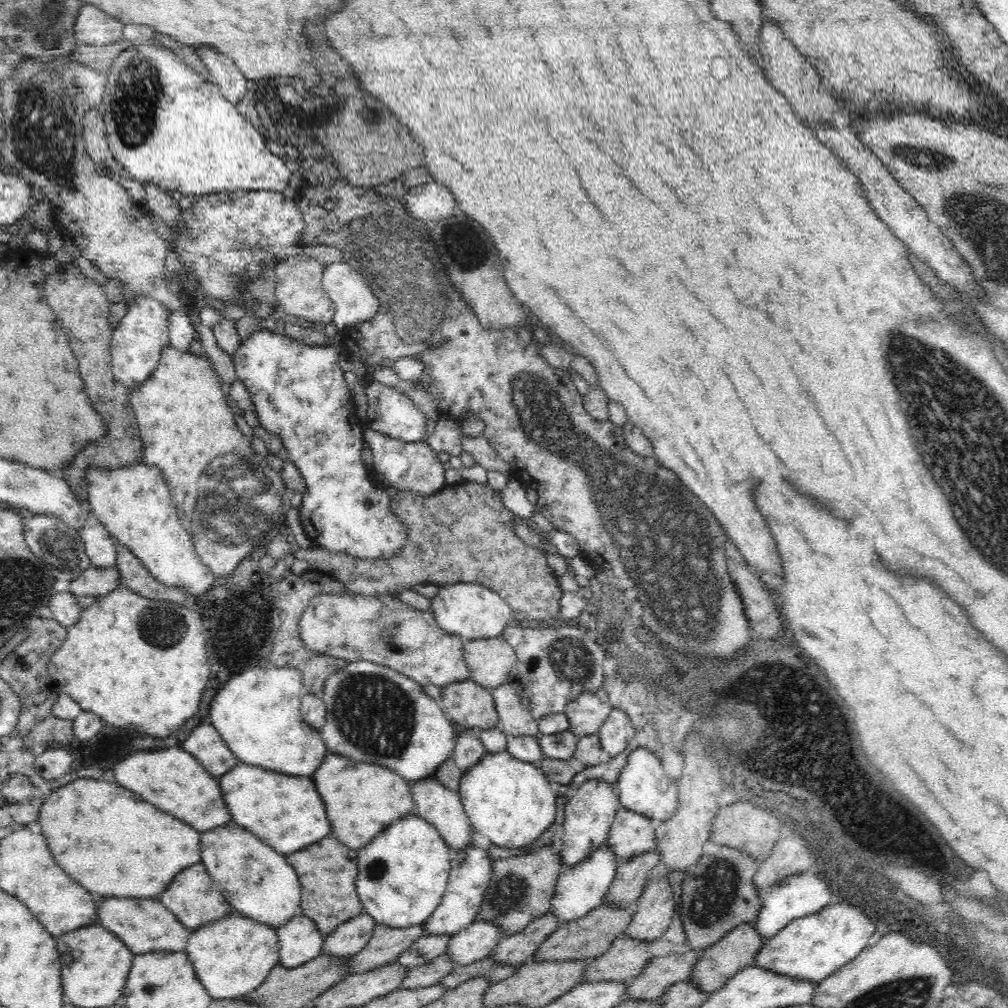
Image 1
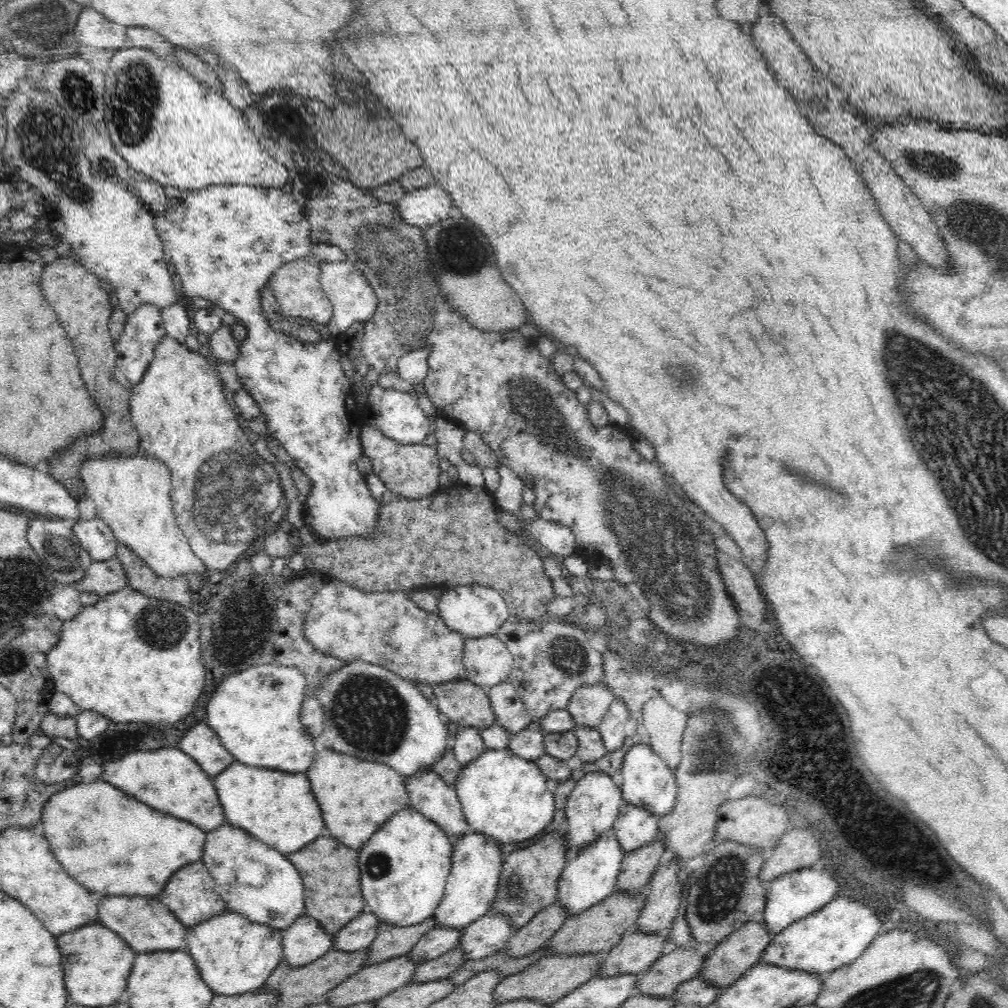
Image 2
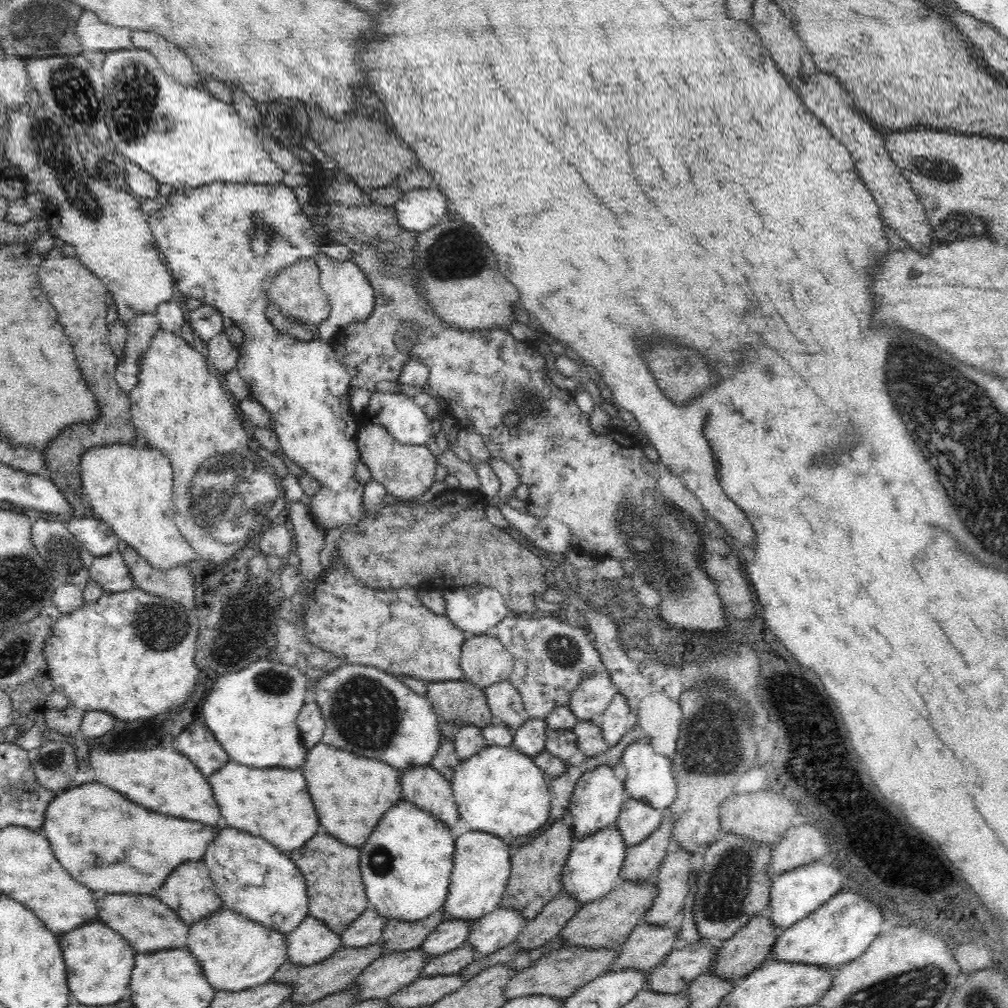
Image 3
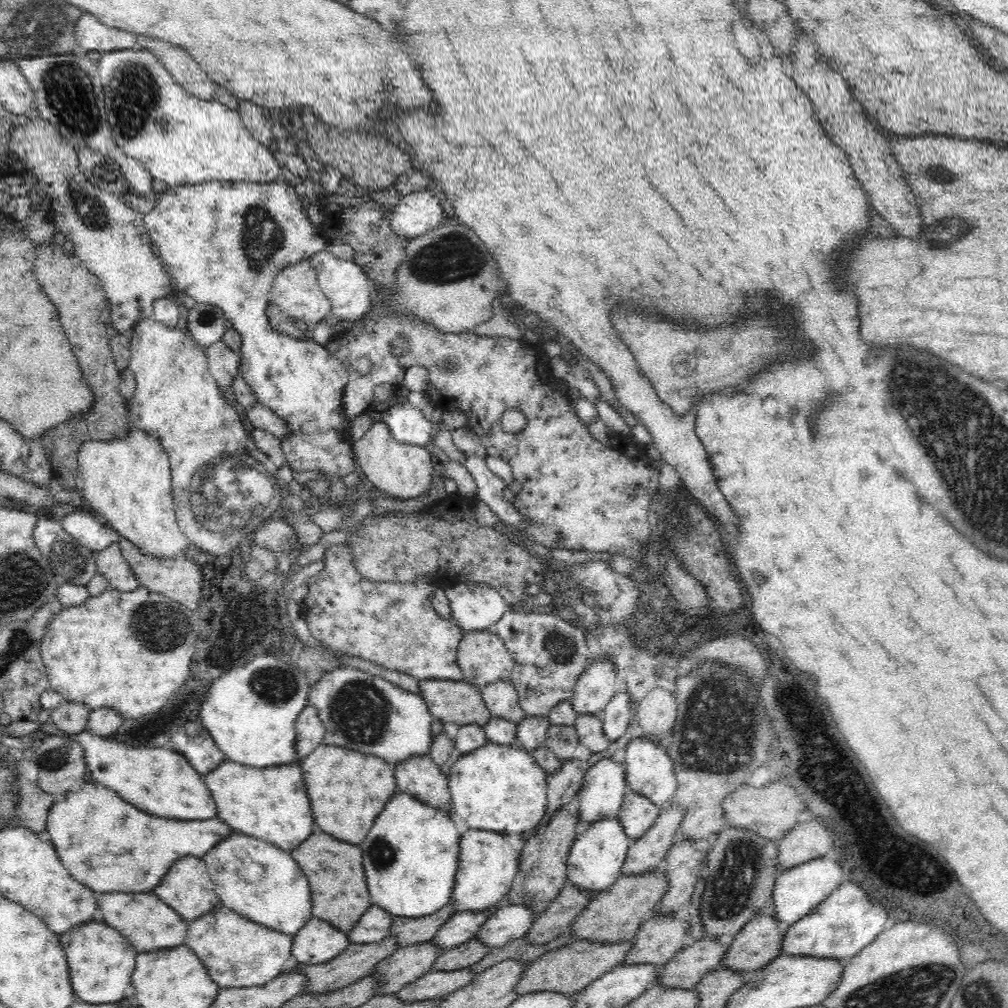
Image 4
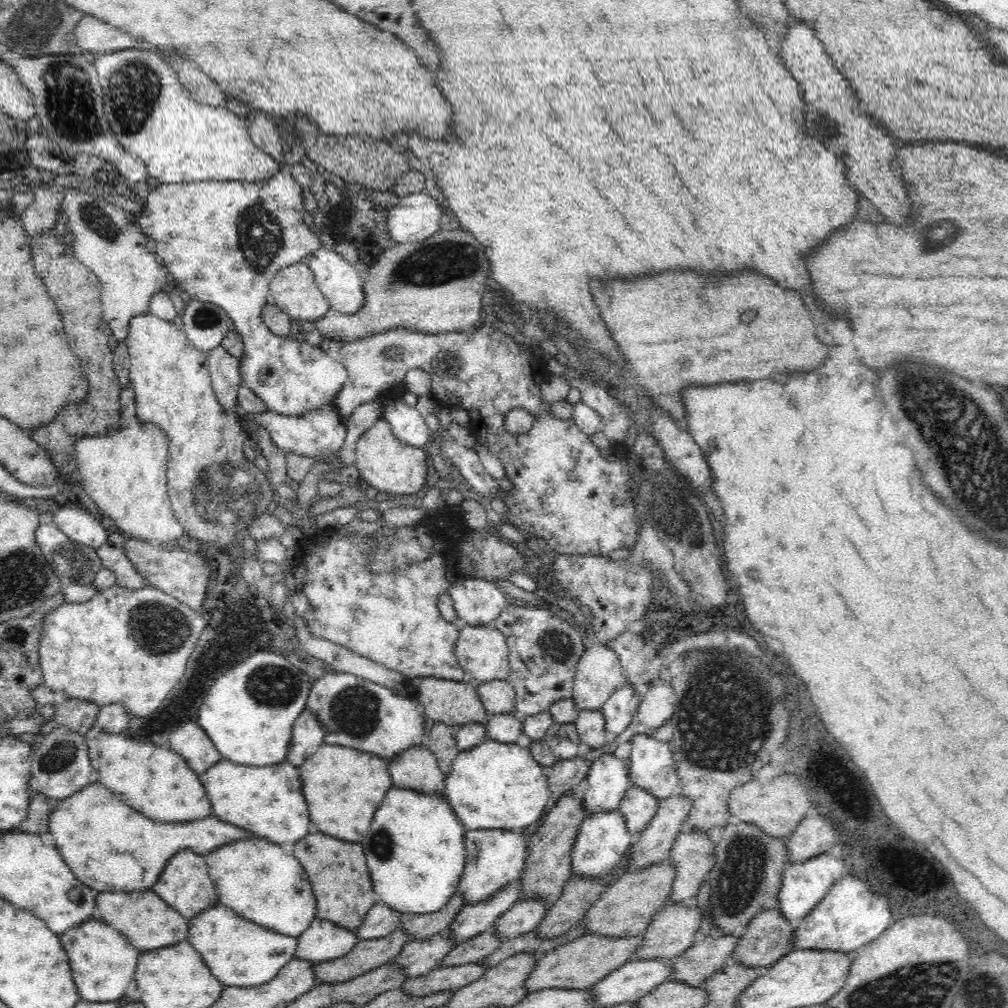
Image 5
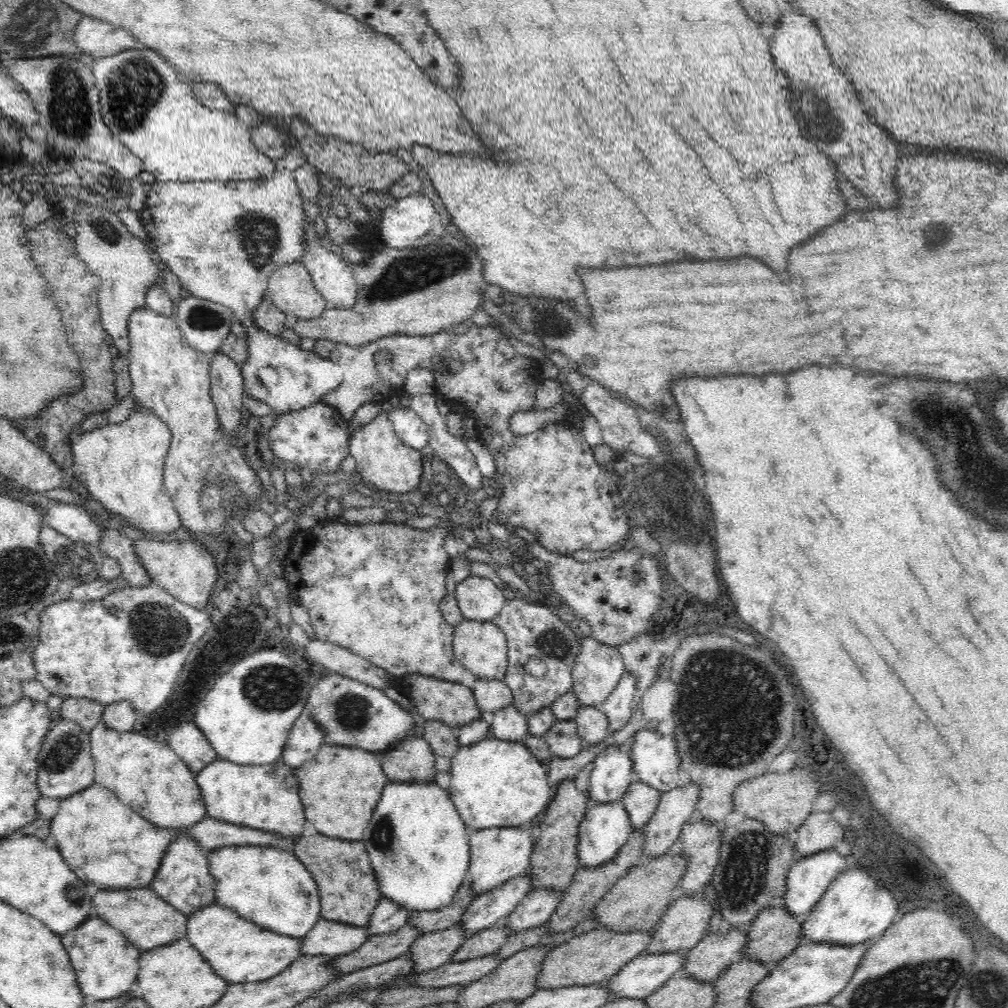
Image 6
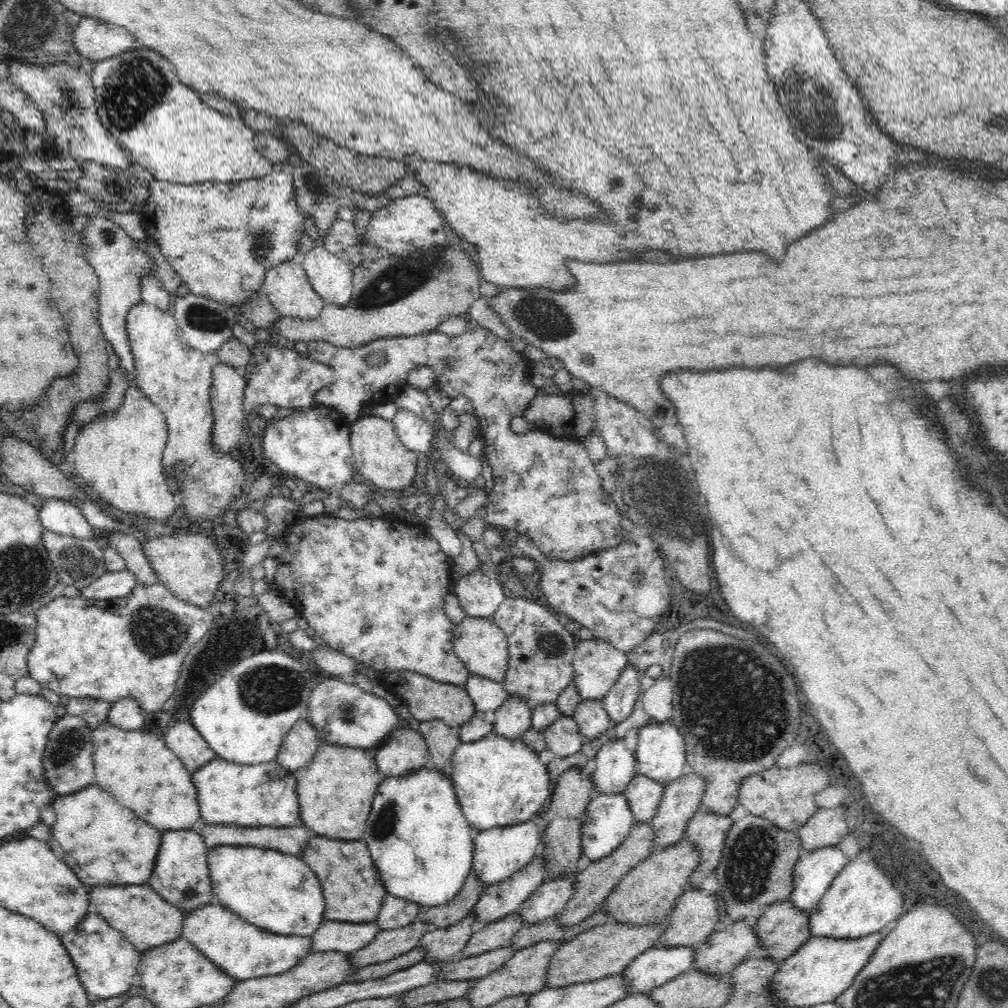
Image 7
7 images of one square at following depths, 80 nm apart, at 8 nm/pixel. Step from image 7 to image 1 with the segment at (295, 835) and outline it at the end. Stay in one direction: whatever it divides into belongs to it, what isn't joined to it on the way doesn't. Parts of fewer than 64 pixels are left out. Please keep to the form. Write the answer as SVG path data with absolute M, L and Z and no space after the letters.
M78 778L62 788L56 789L50 796L46 797L44 804L41 806L39 814L39 822L42 824L42 830L44 830L44 836L48 840L48 846L50 850L56 854L54 858L60 862L62 870L66 874L70 874L76 882L84 884L86 890L90 892L96 892L100 896L126 896L126 898L152 898L156 894L160 894L162 890L166 890L166 886L172 882L172 878L184 870L186 866L192 866L201 862L201 848L200 848L200 832L194 830L192 826L176 820L174 816L170 814L162 814L156 806L150 806L148 802L142 802L140 798L136 800L136 794L114 784L114 782L102 782L100 779L94 778Z

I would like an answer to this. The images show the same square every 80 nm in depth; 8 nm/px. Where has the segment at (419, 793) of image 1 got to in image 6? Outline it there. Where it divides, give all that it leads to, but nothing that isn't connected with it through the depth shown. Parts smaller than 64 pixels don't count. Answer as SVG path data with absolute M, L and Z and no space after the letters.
M408 735L378 756L390 781L435 781L435 756L422 737Z

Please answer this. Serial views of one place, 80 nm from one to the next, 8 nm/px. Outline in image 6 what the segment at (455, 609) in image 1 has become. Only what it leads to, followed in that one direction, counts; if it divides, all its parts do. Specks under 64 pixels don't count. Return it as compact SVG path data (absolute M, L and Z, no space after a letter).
M468 576L460 582L455 598L463 618L471 621L492 621L507 602L502 589L480 576Z

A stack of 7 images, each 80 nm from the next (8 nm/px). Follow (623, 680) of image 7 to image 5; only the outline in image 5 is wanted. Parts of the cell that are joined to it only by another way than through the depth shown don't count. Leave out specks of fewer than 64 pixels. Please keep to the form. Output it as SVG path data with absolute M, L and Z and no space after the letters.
M628 680L616 689L603 704L606 732L609 737L620 734L632 721L634 714L634 689Z

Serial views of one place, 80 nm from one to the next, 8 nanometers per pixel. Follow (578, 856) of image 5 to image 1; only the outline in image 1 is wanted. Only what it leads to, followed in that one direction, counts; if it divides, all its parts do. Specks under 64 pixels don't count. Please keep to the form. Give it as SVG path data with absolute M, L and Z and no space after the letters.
M608 840L602 843L600 848L592 851L588 858L582 859L574 866L563 865L563 869L557 878L554 896L550 901L550 910L560 919L560 922L570 922L582 918L604 903L604 898L610 888L610 884L617 874L617 857L613 849L608 845Z

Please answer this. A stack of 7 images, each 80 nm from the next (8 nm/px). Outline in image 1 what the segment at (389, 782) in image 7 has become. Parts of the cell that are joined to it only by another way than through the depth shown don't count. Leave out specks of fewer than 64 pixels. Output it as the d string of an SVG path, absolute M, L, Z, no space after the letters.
M408 813L391 822L368 846L358 852L358 874L356 892L362 903L363 912L374 918L376 924L405 929L425 923L440 906L449 883L452 848L446 845L442 835L426 819Z

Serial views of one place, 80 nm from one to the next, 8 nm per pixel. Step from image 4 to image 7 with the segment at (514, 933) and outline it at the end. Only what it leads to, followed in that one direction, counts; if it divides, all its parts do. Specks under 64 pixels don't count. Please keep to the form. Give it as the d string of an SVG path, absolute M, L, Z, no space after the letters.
M576 874L572 877L564 875L545 880L518 908L522 924L534 924L558 916L572 898L575 876Z

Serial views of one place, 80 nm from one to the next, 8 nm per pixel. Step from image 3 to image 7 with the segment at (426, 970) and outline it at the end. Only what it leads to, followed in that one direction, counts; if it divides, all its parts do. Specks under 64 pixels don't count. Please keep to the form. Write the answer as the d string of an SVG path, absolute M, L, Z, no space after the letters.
M516 912L507 914L496 922L489 922L484 927L478 927L459 957L473 957L510 945L522 925L522 917Z

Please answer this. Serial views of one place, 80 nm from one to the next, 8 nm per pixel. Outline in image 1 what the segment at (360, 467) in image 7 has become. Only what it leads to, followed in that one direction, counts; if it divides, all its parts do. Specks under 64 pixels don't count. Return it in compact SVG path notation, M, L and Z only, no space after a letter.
M367 424L361 427L363 440L373 454L373 470L385 486L426 496L437 493L446 486L444 472L447 466L440 463L438 453L432 450L428 442L402 442L372 430Z

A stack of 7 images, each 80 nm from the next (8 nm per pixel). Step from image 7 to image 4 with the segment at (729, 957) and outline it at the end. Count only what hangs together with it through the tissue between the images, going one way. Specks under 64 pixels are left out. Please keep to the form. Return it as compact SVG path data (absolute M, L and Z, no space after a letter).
M708 936L688 943L660 967L657 984L674 989L692 990L716 968L721 968L728 945Z

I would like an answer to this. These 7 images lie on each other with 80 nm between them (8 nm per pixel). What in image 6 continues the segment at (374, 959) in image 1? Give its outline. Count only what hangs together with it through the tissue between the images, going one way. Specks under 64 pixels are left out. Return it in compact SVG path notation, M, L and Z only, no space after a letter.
M466 880L454 895L452 902L448 905L440 907L438 910L423 911L416 909L408 912L408 923L414 925L420 933L431 933L450 928L453 924L462 920L462 914L466 912L466 908L470 902L474 900L474 896L470 890L470 885Z

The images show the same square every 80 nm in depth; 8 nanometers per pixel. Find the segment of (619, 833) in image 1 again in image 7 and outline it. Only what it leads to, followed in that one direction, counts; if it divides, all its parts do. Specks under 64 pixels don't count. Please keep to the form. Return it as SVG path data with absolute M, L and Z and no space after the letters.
M634 775L624 795L628 799L635 821L651 822L658 810L664 789L665 785L648 776Z

